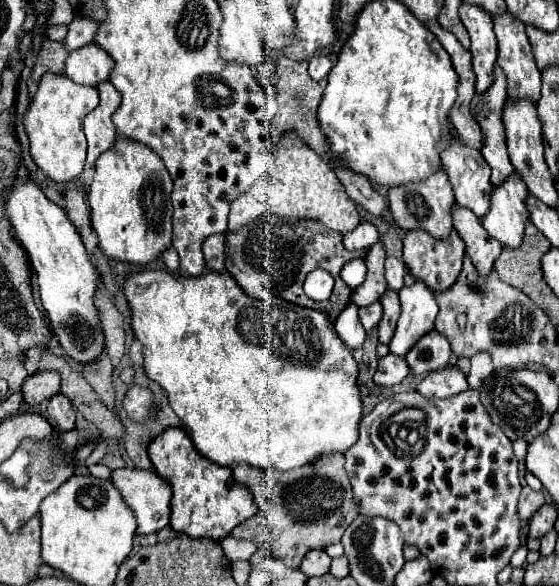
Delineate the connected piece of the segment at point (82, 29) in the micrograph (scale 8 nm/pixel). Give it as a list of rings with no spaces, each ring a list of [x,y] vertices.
[[[75,16],[73,22],[67,26],[67,36],[63,40],[65,50],[71,52],[71,50],[77,50],[77,48],[93,42],[97,26],[99,24],[95,20],[89,20],[85,16]]]

